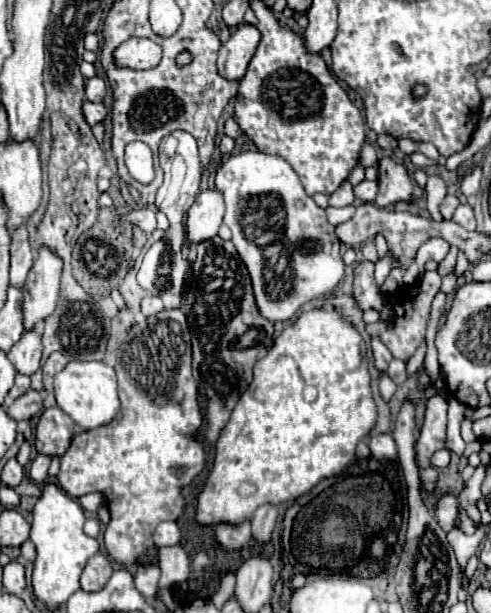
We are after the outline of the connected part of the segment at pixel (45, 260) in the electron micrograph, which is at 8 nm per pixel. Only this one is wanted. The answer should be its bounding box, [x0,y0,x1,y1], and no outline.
[24,246,62,330]

